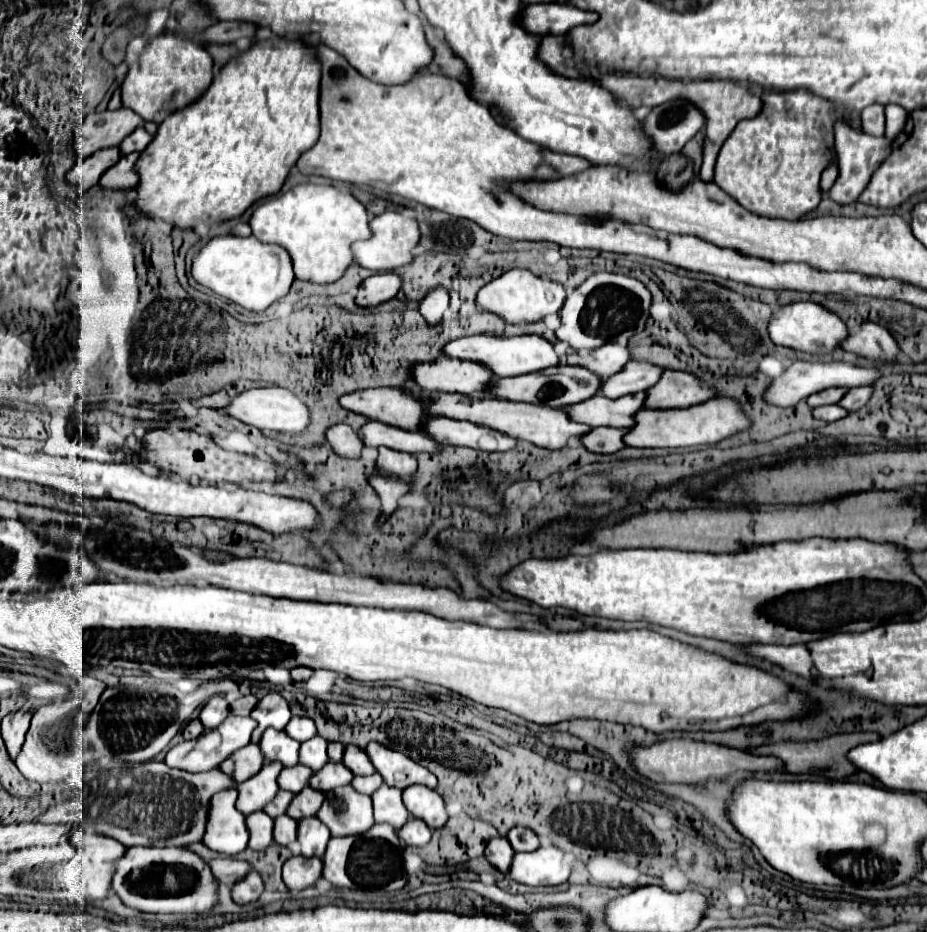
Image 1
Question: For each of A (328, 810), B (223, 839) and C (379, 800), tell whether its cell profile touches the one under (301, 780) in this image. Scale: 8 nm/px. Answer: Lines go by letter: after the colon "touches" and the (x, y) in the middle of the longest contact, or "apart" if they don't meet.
A: apart
B: apart
C: apart

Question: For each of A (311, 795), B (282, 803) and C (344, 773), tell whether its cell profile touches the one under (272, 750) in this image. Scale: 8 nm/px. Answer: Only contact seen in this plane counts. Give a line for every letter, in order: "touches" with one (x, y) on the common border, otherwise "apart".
A: apart
B: apart
C: apart

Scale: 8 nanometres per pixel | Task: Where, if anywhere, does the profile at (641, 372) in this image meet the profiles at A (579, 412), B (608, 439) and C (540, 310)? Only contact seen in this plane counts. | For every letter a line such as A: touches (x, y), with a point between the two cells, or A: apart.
A: touches (622, 396)
B: apart
C: apart

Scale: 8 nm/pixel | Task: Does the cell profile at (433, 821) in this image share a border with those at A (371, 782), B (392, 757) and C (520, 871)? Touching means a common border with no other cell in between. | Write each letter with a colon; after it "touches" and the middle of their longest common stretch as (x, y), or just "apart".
A: apart
B: touches (419, 784)
C: apart

